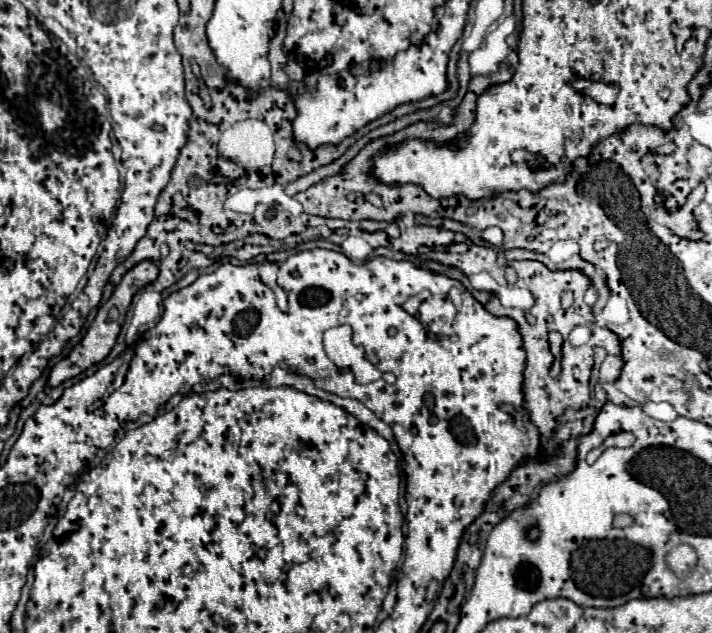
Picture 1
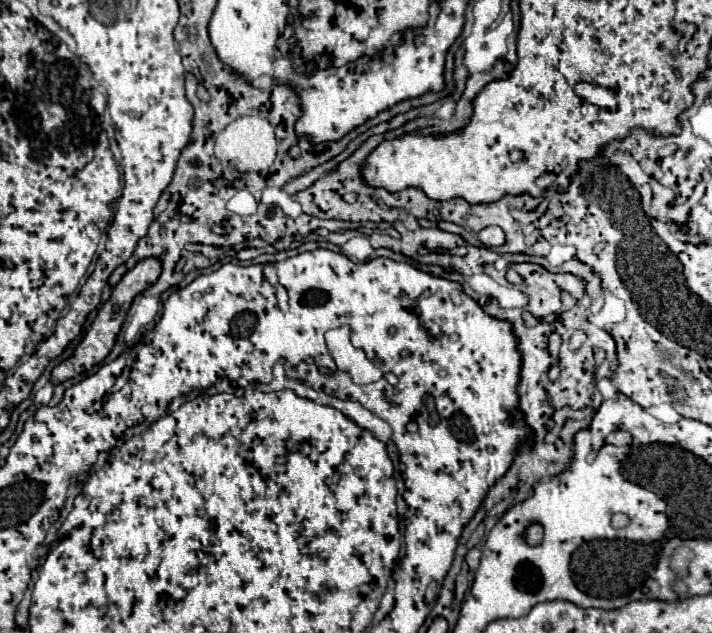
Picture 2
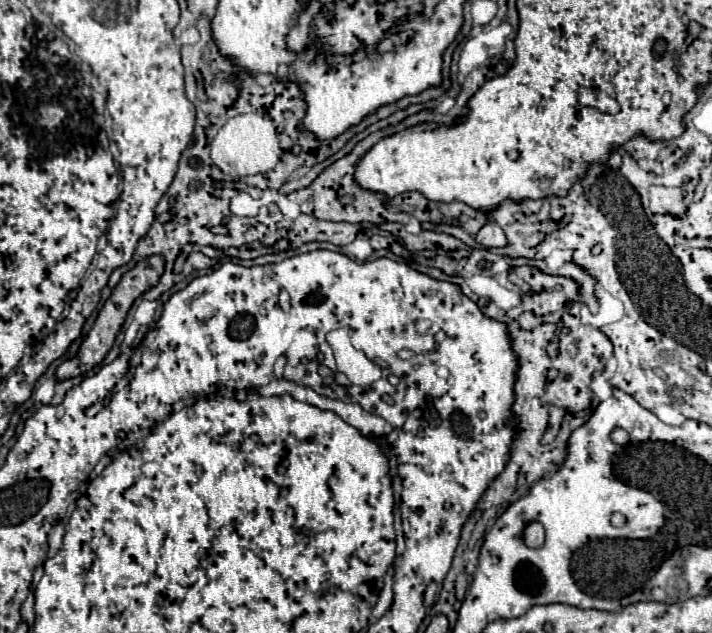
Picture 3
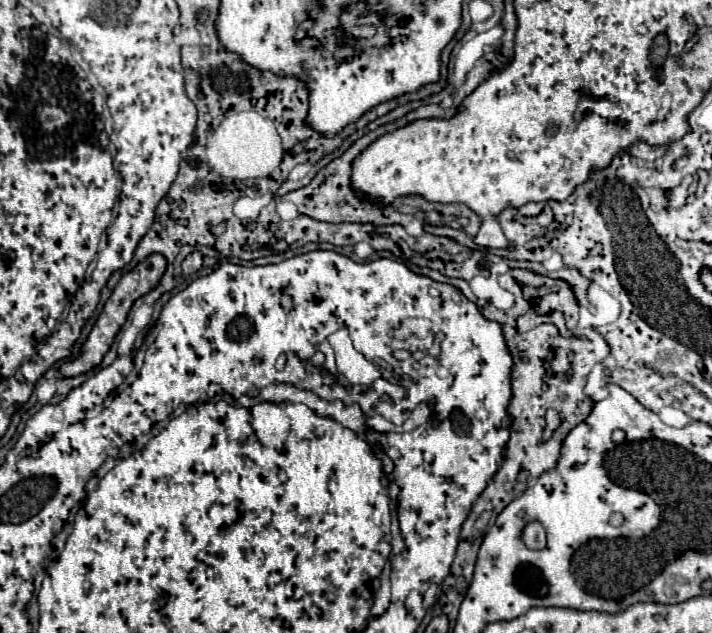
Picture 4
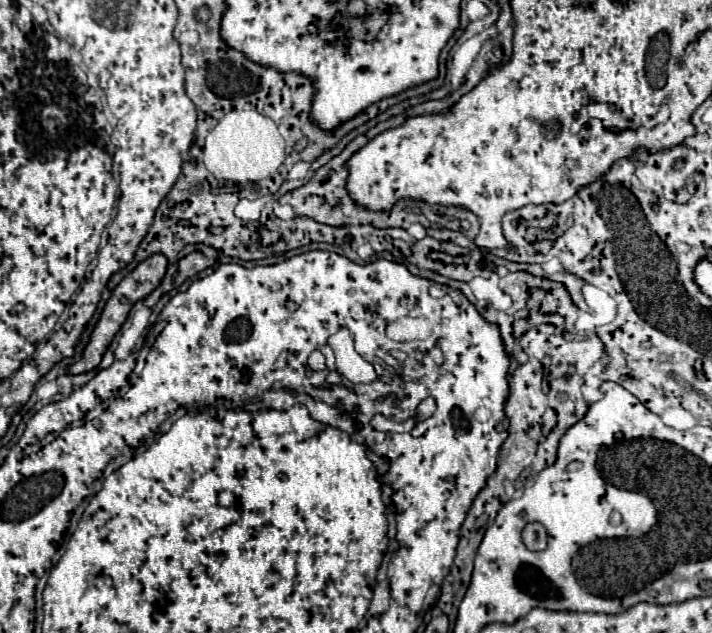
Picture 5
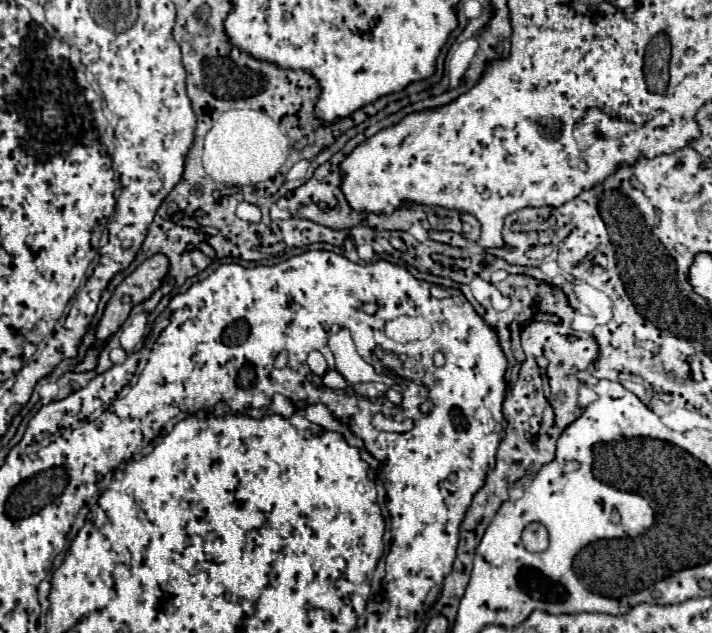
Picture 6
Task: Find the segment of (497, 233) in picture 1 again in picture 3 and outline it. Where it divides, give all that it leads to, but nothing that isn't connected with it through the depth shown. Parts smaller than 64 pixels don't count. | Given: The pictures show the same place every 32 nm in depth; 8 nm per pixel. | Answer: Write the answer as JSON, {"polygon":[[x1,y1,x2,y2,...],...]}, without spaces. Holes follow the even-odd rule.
{"polygon":[[488,222,480,228,476,242,484,248,502,248,504,246,504,236,502,236,502,228,494,222]]}

